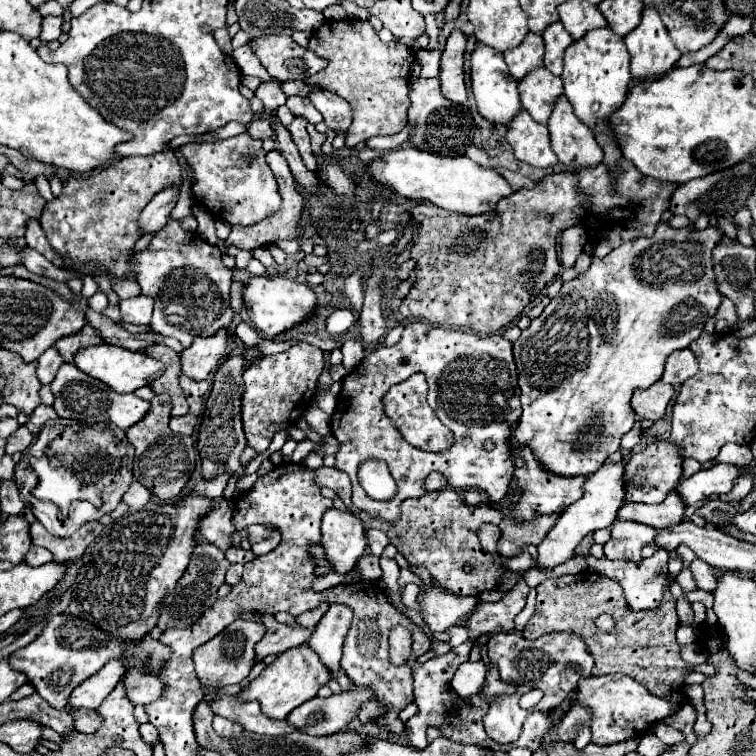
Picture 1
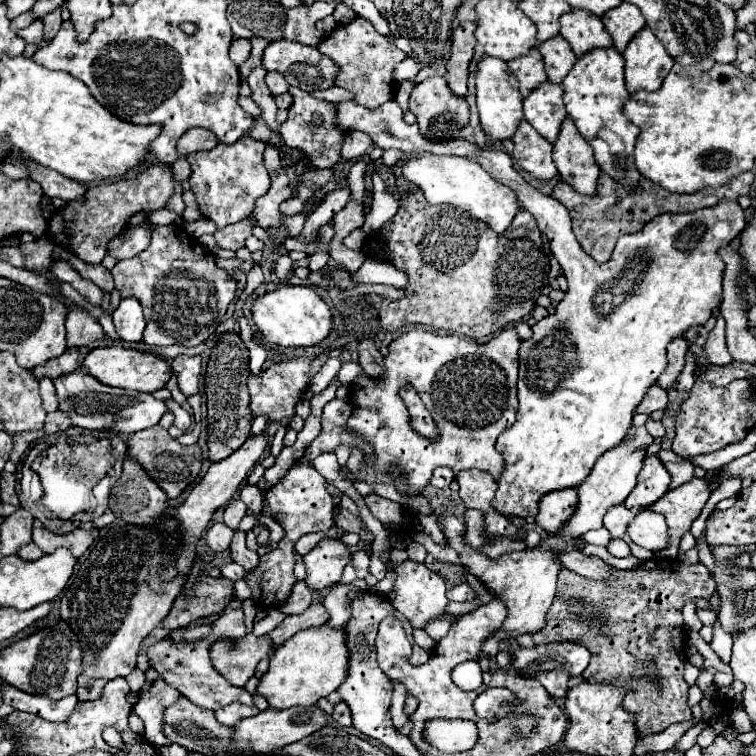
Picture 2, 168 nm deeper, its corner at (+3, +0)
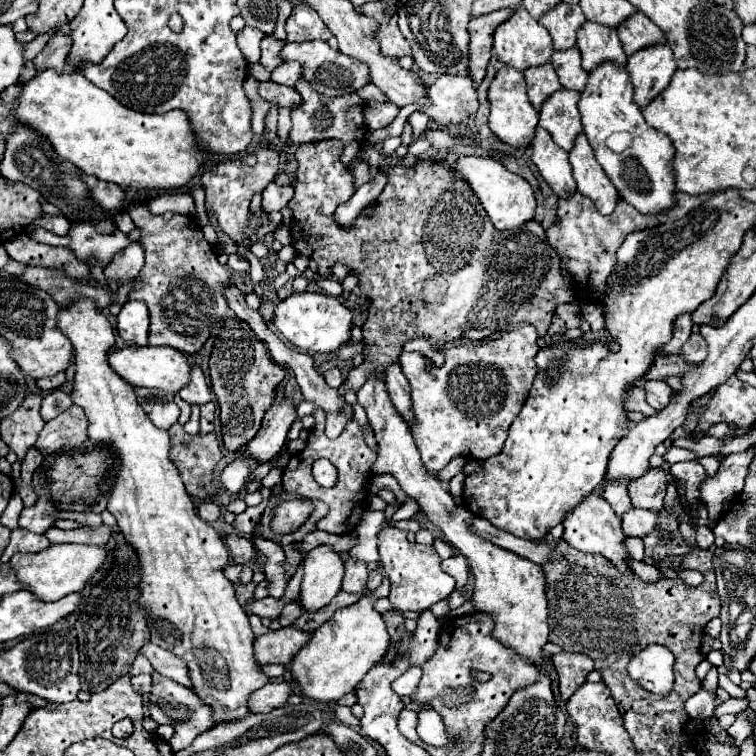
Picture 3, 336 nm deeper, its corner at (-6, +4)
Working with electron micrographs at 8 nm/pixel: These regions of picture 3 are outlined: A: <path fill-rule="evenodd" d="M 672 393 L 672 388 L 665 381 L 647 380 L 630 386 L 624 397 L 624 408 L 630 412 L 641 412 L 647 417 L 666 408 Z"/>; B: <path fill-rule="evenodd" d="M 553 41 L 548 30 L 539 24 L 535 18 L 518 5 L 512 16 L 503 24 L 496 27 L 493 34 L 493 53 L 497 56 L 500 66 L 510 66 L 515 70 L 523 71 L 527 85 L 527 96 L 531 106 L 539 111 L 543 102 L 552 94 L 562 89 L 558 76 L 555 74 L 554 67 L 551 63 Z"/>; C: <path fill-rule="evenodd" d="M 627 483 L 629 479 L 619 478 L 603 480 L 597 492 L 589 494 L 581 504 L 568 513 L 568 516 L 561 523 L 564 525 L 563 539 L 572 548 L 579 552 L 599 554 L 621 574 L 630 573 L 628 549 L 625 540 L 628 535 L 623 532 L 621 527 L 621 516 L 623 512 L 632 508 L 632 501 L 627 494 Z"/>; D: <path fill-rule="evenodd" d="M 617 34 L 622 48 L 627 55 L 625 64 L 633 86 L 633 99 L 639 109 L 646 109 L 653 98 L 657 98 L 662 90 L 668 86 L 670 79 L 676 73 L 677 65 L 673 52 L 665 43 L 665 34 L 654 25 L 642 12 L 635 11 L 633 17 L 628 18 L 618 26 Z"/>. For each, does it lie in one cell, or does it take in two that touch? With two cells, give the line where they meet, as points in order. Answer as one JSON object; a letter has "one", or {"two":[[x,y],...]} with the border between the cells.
{"A":{"two":[[642,384],[645,400],[656,410]]},"B":{"two":[[550,63],[526,68],[523,71]]},"C":{"two":[[595,492],[609,505],[620,517]]},"D":{"two":[[664,43],[648,45],[627,56]]}}

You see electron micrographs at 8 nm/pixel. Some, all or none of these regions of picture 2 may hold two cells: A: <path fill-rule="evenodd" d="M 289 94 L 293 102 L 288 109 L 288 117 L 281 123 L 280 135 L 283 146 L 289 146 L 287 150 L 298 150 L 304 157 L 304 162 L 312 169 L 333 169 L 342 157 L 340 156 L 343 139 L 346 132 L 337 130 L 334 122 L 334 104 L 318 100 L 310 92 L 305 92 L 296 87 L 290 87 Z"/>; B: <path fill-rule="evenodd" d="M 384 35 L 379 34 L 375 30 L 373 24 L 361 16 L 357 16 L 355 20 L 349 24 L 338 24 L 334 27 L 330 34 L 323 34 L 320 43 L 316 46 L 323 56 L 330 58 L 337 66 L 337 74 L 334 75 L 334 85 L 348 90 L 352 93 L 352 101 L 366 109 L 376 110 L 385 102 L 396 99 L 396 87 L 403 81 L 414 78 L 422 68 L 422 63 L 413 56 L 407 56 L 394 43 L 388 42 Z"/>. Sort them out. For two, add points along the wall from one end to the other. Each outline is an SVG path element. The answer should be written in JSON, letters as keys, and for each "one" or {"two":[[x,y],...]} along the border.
{"A":"one","B":{"two":[[408,56],[392,71],[392,76],[397,85]]}}

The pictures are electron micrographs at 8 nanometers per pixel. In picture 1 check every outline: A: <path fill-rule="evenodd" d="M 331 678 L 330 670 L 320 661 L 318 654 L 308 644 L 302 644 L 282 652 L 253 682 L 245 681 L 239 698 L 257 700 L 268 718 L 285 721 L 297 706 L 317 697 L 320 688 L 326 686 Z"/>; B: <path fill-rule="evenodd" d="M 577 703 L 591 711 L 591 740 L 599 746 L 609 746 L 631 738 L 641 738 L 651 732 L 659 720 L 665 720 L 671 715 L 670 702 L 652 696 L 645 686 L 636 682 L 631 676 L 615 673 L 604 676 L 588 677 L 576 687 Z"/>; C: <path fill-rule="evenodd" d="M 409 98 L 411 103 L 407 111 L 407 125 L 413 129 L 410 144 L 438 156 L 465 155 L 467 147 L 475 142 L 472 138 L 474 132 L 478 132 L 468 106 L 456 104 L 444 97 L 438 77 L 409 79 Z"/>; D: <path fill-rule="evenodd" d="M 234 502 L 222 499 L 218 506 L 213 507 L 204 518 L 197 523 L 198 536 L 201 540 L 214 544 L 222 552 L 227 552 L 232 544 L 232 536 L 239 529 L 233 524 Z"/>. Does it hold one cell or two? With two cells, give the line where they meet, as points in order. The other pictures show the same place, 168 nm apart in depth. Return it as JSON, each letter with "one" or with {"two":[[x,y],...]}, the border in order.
{"A":"one","B":"one","C":"one","D":"one"}

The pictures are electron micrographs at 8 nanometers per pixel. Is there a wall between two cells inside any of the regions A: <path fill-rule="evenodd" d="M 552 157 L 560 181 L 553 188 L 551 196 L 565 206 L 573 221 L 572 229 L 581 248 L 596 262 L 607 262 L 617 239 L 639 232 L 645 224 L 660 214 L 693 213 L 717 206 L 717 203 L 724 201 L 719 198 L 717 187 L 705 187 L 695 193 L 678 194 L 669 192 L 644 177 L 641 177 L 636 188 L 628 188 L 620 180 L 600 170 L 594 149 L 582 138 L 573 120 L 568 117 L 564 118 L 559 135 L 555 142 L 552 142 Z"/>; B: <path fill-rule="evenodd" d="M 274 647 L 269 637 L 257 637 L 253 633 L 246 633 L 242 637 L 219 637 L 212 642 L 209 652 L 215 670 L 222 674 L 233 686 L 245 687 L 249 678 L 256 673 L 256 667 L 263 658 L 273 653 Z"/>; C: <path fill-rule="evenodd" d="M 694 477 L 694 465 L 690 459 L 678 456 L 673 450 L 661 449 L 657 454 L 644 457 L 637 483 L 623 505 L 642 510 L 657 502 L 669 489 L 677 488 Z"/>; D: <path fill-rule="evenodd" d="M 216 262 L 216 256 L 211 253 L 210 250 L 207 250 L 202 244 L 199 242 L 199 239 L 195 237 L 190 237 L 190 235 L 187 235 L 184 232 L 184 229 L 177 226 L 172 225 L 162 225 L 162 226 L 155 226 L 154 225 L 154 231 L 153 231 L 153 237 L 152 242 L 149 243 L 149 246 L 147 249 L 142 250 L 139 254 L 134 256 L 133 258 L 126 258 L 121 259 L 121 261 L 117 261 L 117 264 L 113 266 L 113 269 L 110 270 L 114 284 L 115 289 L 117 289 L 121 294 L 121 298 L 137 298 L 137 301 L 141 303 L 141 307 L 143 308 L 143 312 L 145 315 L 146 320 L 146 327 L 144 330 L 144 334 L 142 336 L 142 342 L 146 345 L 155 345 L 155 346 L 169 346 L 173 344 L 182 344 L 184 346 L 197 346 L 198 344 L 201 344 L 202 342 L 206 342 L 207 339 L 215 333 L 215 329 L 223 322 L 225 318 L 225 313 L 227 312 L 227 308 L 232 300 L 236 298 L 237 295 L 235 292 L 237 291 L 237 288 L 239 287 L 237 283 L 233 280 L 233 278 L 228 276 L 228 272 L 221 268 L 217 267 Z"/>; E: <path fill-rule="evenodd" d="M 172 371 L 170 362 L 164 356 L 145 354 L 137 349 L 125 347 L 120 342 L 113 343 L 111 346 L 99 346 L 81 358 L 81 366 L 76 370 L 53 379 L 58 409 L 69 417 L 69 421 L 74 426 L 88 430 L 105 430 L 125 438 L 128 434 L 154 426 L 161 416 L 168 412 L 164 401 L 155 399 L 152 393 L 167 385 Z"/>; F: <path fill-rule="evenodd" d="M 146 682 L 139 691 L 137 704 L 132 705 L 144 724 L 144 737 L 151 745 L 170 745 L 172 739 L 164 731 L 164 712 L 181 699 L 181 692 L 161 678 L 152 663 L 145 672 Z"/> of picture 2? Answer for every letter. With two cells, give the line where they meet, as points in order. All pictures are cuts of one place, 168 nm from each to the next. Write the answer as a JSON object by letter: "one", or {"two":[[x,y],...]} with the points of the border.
{"A":{"two":[[601,170],[596,179],[595,191],[592,194],[581,193],[567,181],[560,180]]},"B":"one","C":{"two":[[657,454],[671,476],[670,488]]},"D":"one","E":{"two":[[81,366],[103,383],[151,393]]},"F":"one"}

